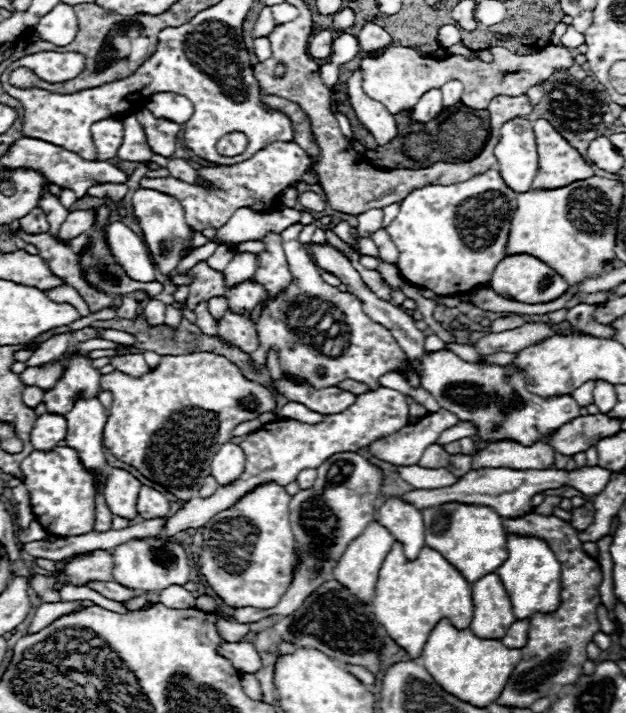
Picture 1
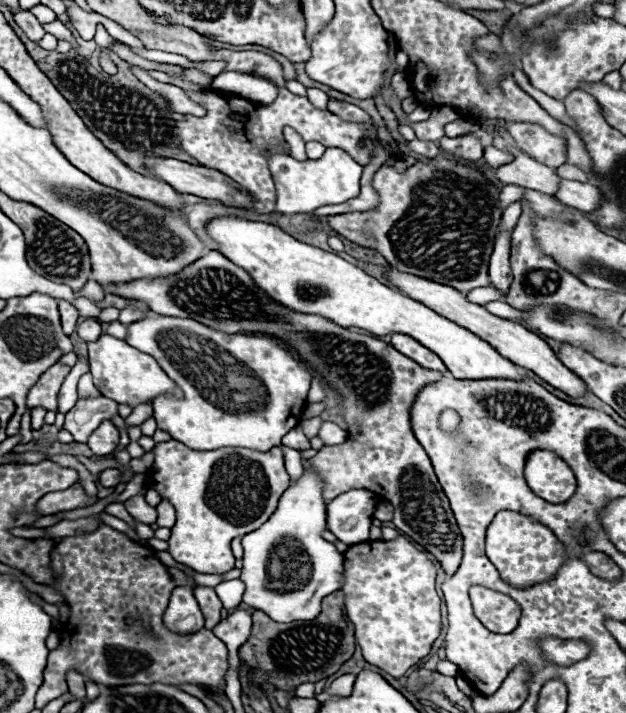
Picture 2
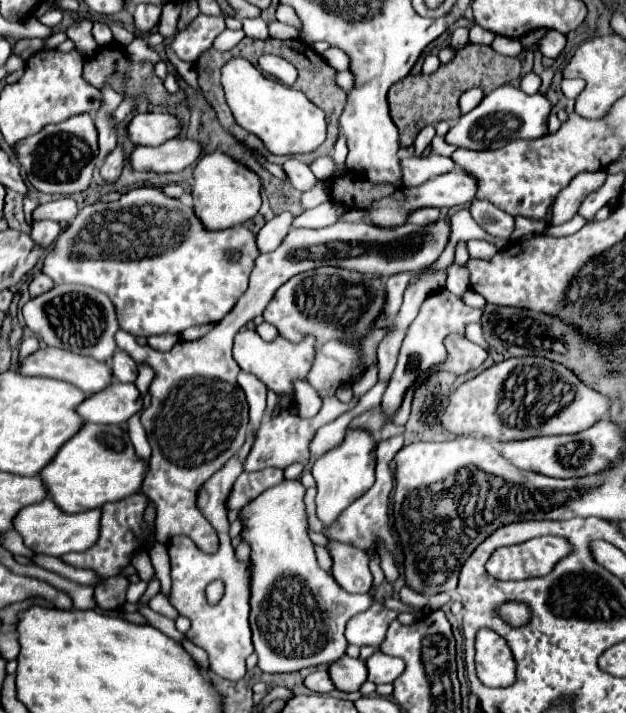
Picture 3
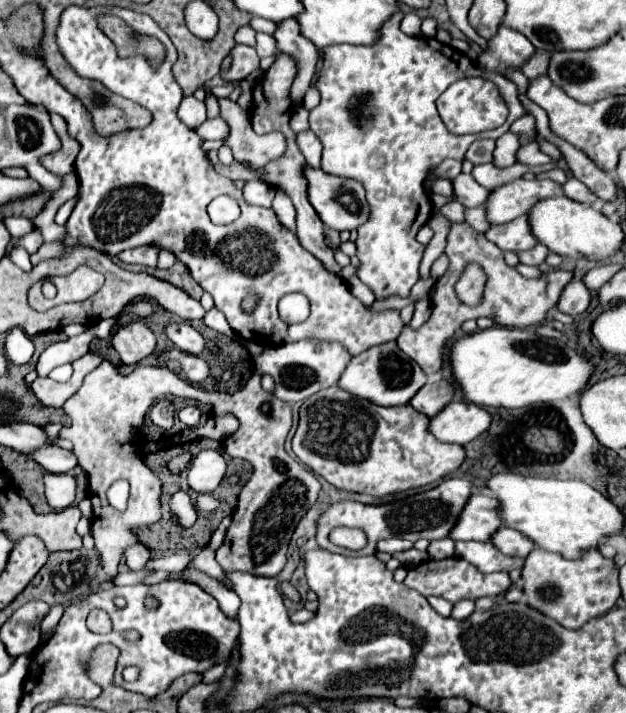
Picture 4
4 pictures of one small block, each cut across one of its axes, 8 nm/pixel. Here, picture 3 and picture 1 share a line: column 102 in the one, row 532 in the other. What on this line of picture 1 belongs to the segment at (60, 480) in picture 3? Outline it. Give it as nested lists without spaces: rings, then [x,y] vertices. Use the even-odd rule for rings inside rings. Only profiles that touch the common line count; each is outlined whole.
[[[440,504],[436,508],[428,508],[424,514],[424,530],[426,530],[426,546],[440,552],[470,584],[480,580],[486,574],[498,570],[498,566],[508,558],[506,550],[506,532],[502,528],[502,516],[496,514],[488,506],[474,504]]]

